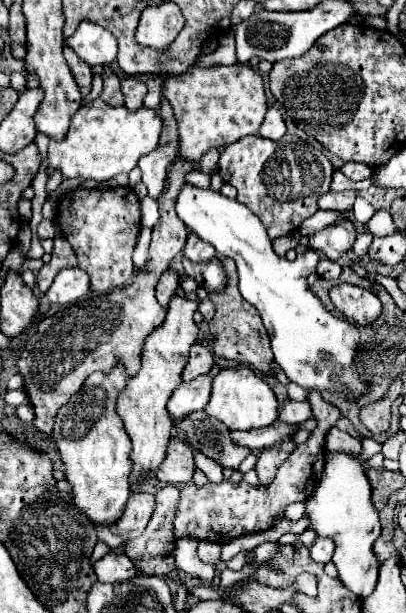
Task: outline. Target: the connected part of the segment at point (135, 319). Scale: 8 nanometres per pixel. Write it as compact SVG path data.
M178 161L172 165L168 179L170 179L170 187L166 193L162 193L158 197L160 201L160 219L158 223L152 227L152 243L150 243L150 259L148 263L138 271L138 277L134 279L134 283L114 289L110 293L104 295L92 295L88 299L82 299L74 305L66 305L66 307L58 307L52 315L42 315L42 303L40 303L40 311L34 317L34 321L30 323L30 327L24 331L24 347L20 351L20 359L16 363L18 375L22 375L24 379L24 391L28 395L28 401L34 409L34 427L46 435L52 433L54 427L54 417L56 411L66 405L70 401L70 397L74 393L80 391L80 387L84 385L84 381L90 377L90 373L94 371L112 371L116 365L122 365L126 369L128 377L134 377L140 369L140 351L142 351L142 343L144 337L156 329L156 325L160 325L160 321L164 321L166 317L166 309L156 301L154 297L154 287L158 277L170 267L170 261L174 259L176 253L182 251L186 237L188 237L188 227L176 217L174 211L174 201L180 193L180 185L184 185L184 173L192 169L190 161Z

